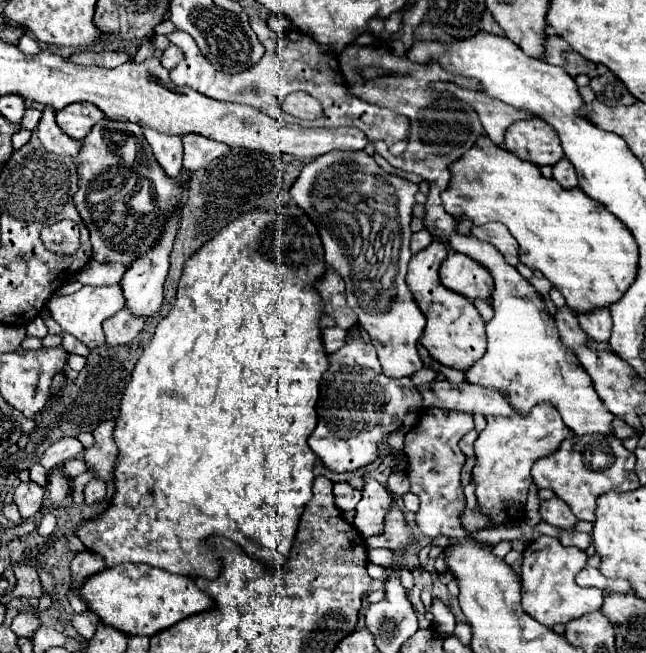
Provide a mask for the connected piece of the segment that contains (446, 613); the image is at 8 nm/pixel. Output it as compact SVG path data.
M434 598L432 606L430 606L430 612L434 614L434 628L442 636L450 636L454 632L454 624L456 624L454 614L450 612L450 608L440 598Z

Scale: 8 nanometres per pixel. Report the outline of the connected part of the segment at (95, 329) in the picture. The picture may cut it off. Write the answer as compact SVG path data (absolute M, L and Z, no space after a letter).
M120 284L114 286L104 286L104 288L92 288L92 286L82 286L76 294L70 296L58 296L54 294L48 300L48 310L52 318L62 326L64 332L76 336L80 342L84 342L90 350L98 348L104 344L104 332L102 332L102 322L110 316L114 316L118 310L124 308L124 296Z

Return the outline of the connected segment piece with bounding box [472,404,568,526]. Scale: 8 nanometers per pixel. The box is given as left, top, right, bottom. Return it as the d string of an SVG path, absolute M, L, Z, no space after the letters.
M534 406L530 414L520 416L514 414L510 418L486 418L488 426L478 434L474 448L476 448L476 466L472 470L472 482L476 486L476 498L482 506L482 512L492 516L496 526L498 524L512 524L524 518L526 494L528 486L532 484L530 468L532 464L552 454L560 446L560 442L568 436L568 428L564 426L558 410L548 406Z

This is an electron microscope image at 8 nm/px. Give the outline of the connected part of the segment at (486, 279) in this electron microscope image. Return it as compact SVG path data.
M450 250L440 266L440 280L452 292L458 292L470 300L490 298L494 290L494 280L486 266L480 266L474 258Z

